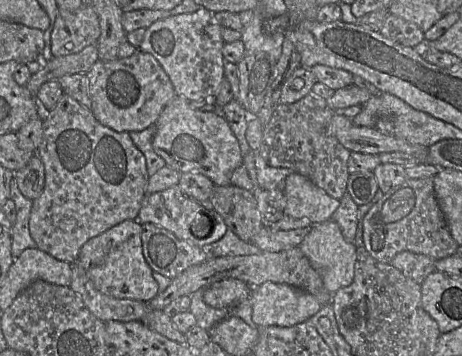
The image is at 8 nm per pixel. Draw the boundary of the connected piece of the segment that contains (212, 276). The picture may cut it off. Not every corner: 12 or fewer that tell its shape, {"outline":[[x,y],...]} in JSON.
{"outline":[[300,248],[208,258],[147,302],[163,311],[179,297],[229,278],[258,287],[288,284],[333,295]]}

